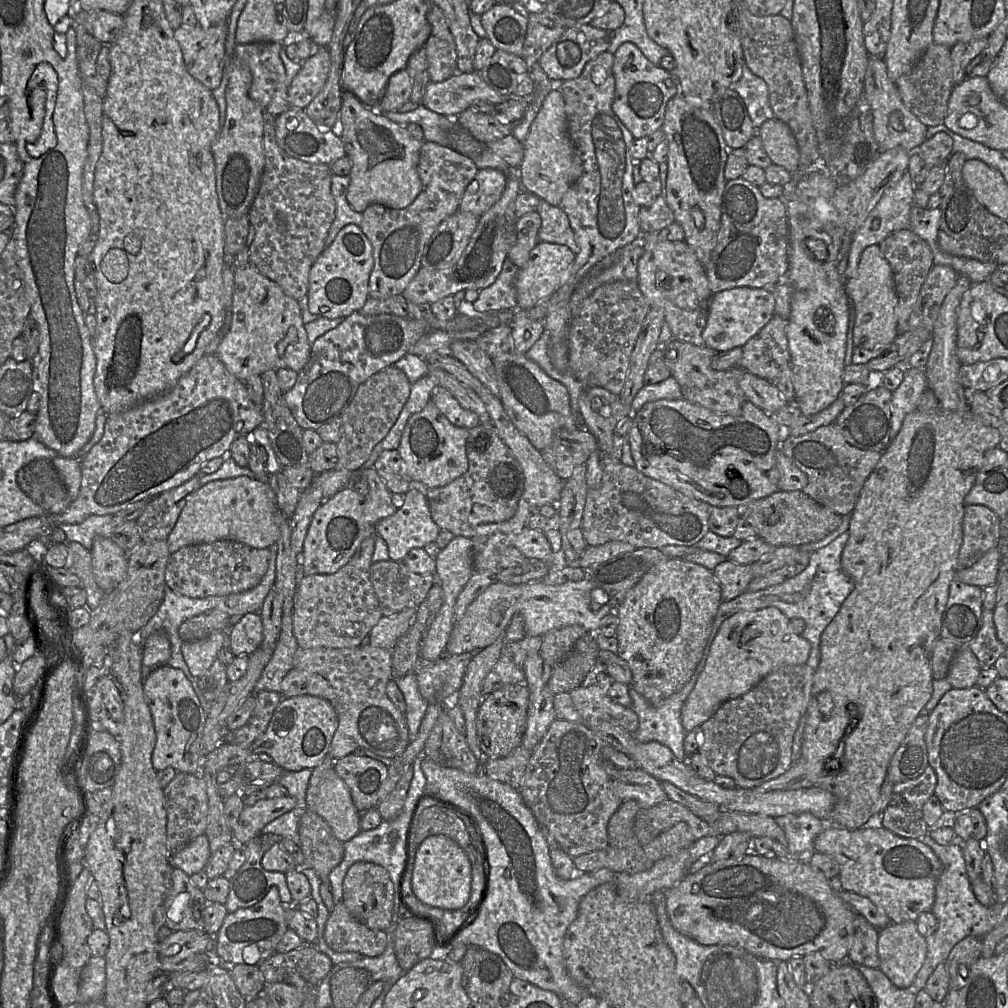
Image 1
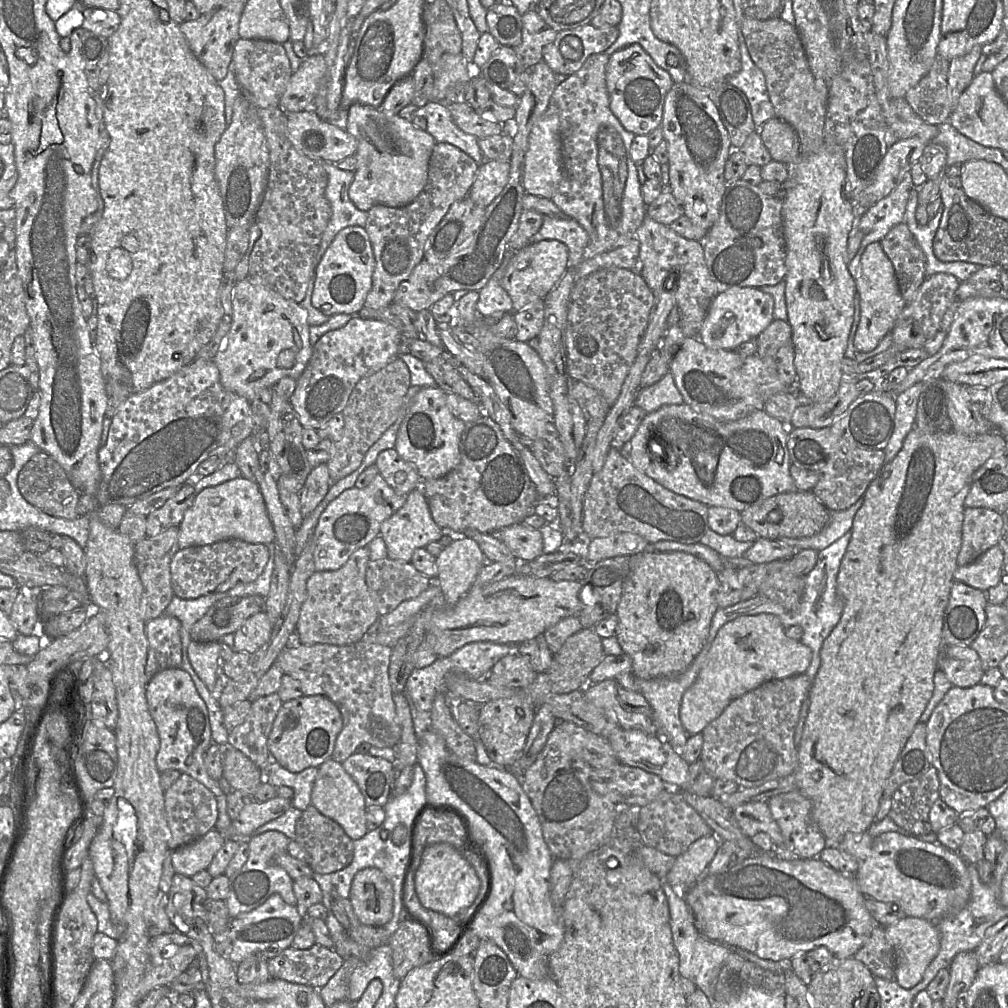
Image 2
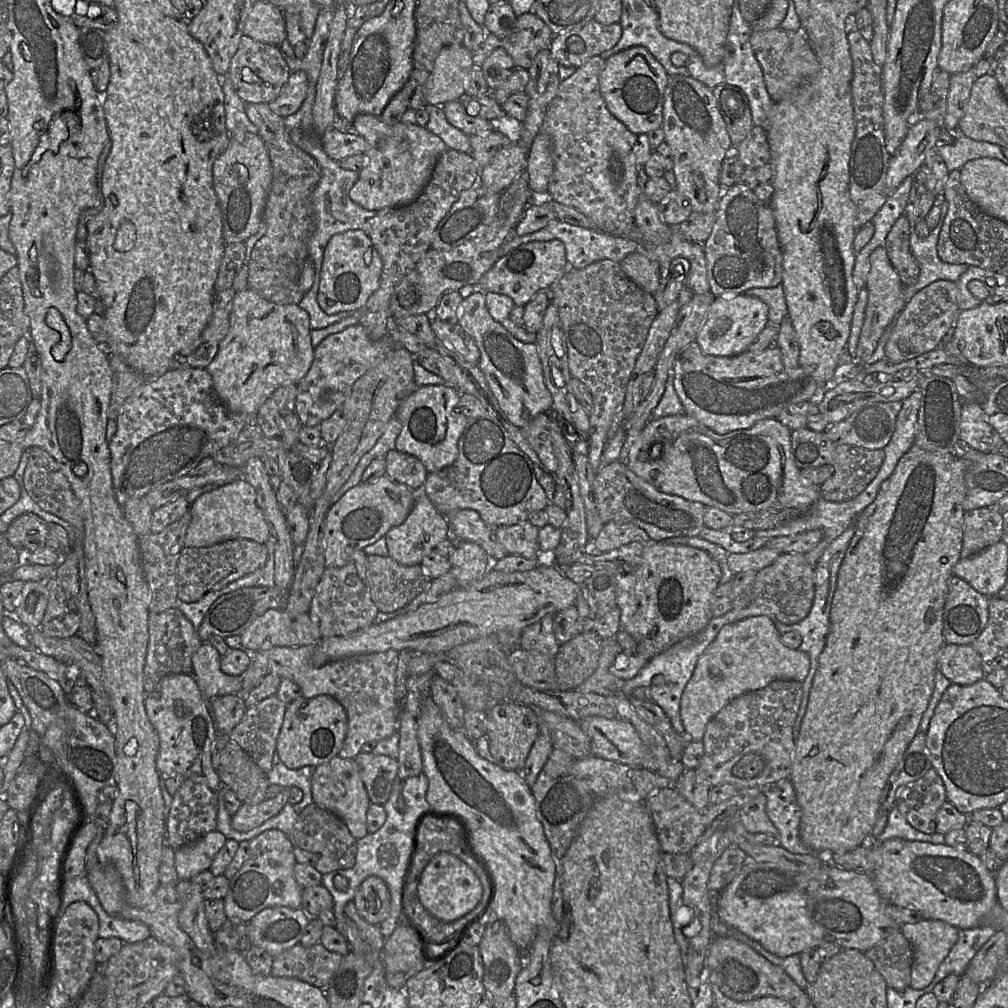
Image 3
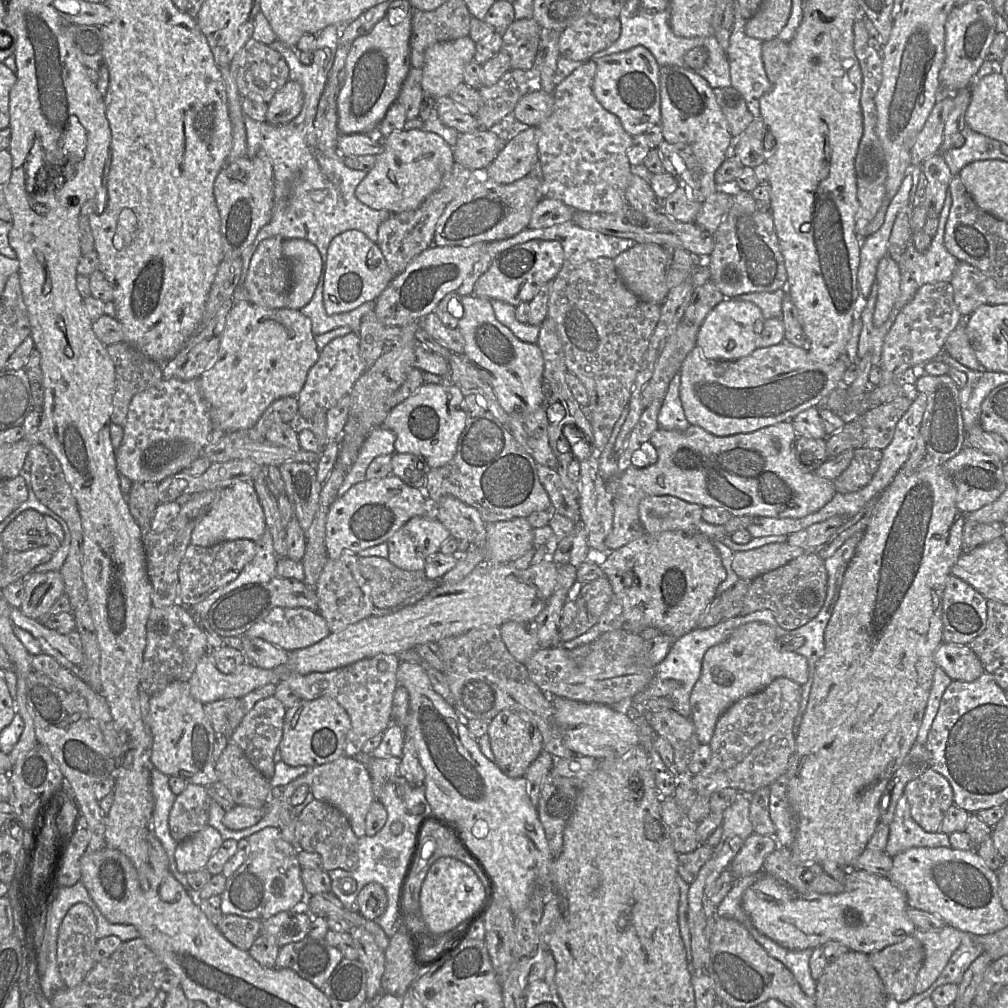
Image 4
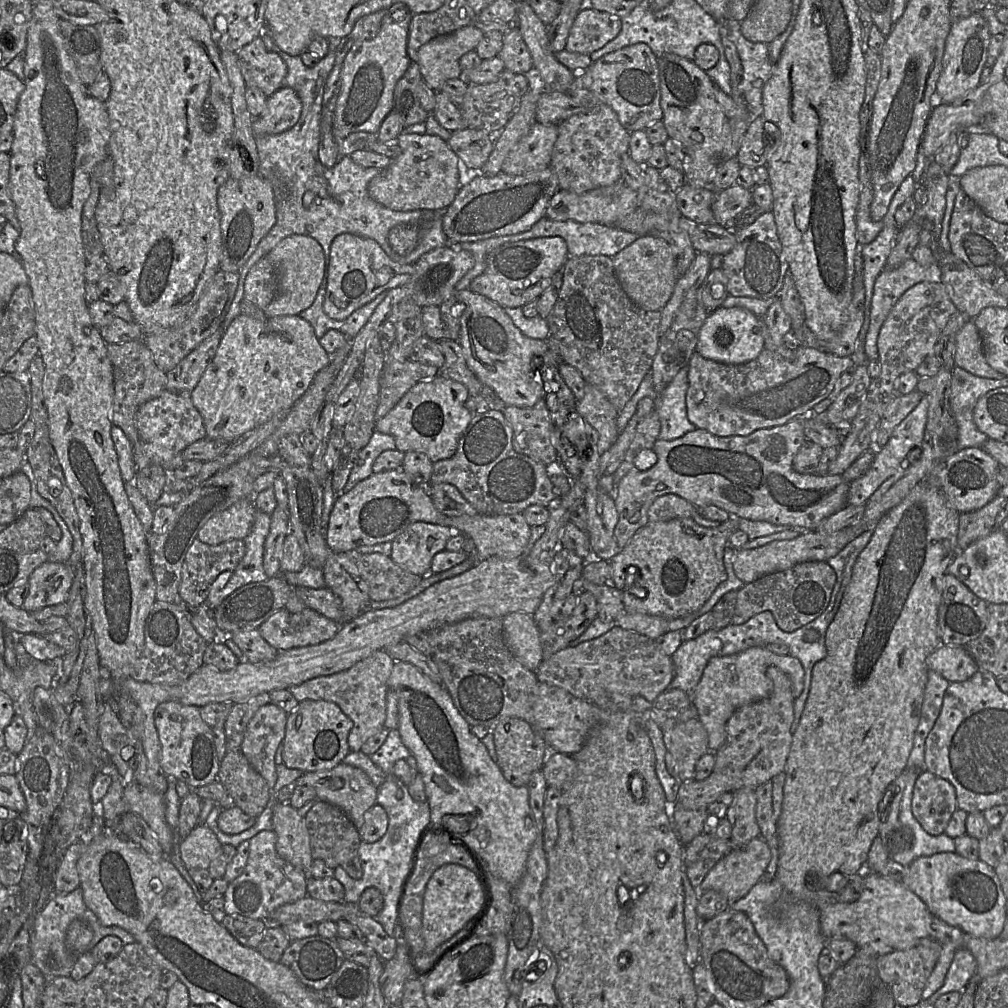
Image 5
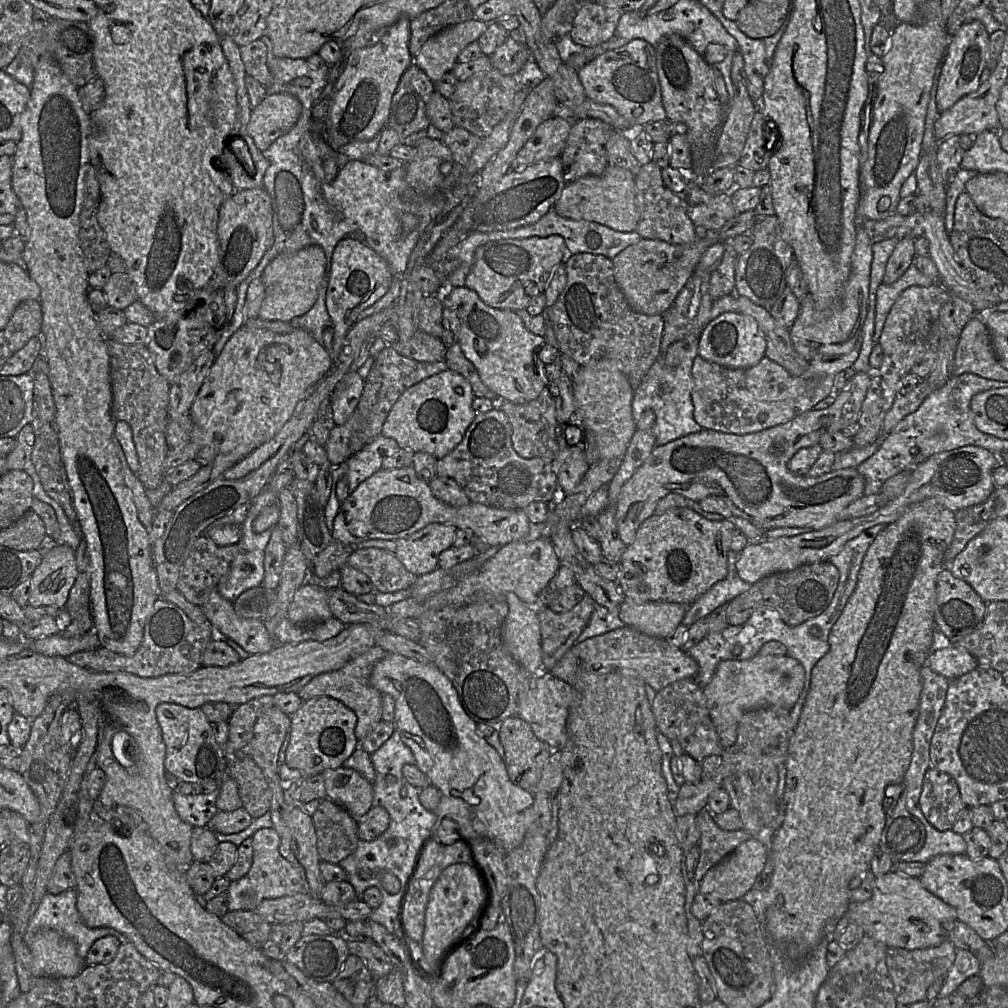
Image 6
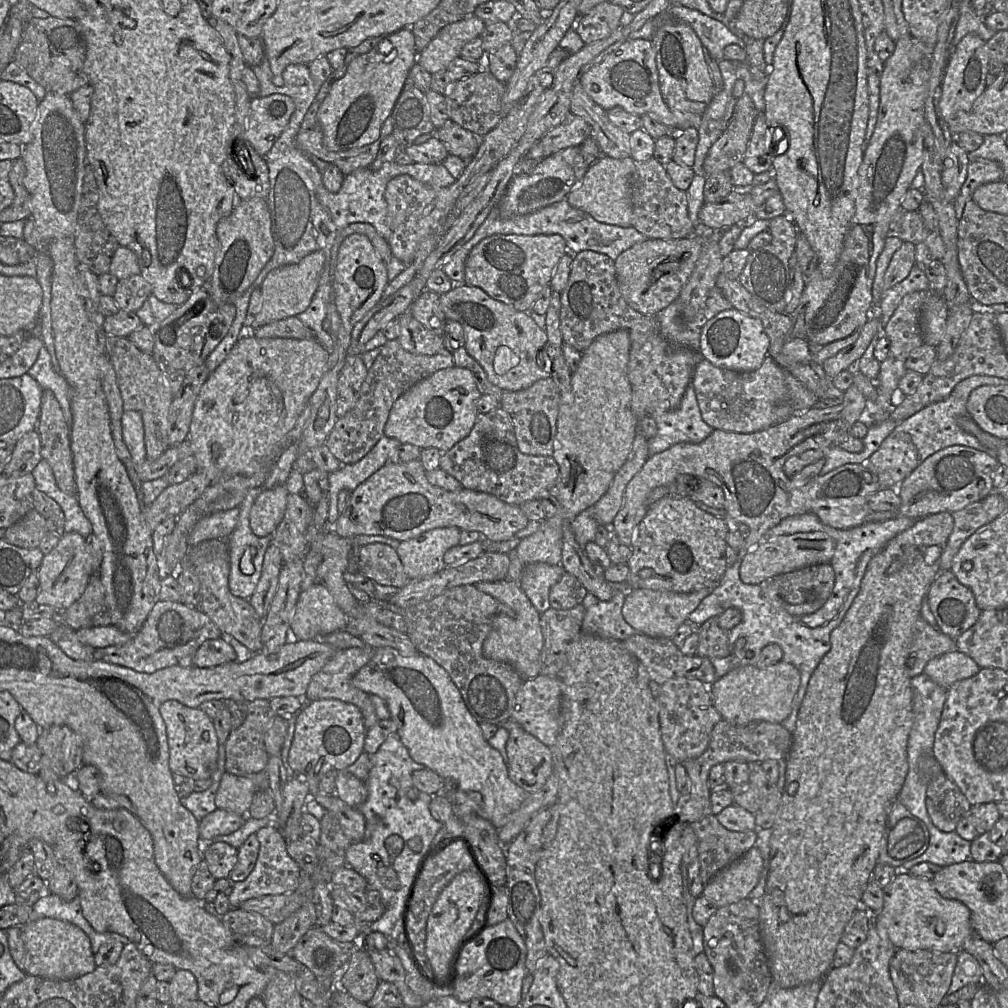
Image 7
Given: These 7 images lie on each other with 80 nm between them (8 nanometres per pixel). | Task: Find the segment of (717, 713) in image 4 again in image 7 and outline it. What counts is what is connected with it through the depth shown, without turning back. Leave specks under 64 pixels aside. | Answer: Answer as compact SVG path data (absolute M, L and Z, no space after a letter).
M779 661L765 668L750 665L734 668L708 686L722 720L735 726L745 726L762 721L781 724L792 711L800 682L799 670L790 663Z

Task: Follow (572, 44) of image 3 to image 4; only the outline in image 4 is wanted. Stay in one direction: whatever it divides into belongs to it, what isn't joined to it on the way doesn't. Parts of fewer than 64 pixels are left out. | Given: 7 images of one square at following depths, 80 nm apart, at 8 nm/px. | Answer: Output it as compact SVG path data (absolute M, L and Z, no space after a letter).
M590 12L560 33L560 56L572 61L588 61L595 53L611 46L620 33L618 18L601 19Z

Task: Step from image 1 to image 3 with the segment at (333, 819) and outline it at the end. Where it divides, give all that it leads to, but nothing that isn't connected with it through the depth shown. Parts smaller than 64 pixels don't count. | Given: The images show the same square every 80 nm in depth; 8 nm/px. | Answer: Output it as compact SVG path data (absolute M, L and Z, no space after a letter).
M335 756L316 766L311 777L311 794L313 803L341 818L356 840L368 834L366 815L371 803L354 759Z

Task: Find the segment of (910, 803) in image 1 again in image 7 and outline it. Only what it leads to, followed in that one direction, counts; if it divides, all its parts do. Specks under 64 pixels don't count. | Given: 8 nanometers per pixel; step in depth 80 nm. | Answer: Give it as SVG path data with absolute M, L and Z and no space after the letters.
M943 772L928 781L926 809L932 823L942 832L952 832L972 808L956 783Z

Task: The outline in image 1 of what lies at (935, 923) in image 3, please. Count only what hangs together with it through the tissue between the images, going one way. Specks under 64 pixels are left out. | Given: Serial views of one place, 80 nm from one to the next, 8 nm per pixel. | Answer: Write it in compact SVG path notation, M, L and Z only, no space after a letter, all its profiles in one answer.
M915 921L891 923L879 930L879 969L895 986L909 987L926 958L925 937L918 932Z

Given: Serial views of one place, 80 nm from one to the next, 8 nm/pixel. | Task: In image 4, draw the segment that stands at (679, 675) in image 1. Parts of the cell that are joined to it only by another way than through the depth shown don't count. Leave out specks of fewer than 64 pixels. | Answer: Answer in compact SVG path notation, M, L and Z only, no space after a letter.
M680 531L645 533L596 559L623 606L624 622L651 627L676 640L697 628L717 588L726 578L720 555L709 538Z

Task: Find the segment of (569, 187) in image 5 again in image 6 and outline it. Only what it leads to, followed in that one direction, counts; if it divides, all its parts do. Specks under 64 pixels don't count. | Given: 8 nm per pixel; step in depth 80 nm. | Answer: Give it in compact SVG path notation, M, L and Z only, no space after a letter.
M583 118L572 126L559 158L567 183L585 176L600 176L609 165L605 144L615 129L597 118Z

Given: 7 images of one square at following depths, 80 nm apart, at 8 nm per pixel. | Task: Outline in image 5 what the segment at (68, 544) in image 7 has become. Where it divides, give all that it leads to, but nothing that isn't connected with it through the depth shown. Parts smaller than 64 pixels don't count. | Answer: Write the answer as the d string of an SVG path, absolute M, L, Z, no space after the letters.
M46 561L28 577L29 594L22 608L34 612L67 602L74 577L74 568L68 563Z

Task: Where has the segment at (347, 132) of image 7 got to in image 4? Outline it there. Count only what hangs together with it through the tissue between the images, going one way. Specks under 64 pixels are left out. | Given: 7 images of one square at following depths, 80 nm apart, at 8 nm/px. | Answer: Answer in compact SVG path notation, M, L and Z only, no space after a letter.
M410 6L404 20L391 25L386 14L372 31L358 37L346 60L346 79L338 96L338 129L341 134L376 133L389 107L397 101L410 69L410 39L415 9Z

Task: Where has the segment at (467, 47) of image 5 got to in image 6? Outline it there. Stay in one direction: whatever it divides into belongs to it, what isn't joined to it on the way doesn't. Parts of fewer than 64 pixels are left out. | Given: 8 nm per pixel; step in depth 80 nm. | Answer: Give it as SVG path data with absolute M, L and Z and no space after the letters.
M473 17L445 28L424 43L414 57L414 63L433 82L440 80L445 73L452 71L460 52L477 41L488 24Z

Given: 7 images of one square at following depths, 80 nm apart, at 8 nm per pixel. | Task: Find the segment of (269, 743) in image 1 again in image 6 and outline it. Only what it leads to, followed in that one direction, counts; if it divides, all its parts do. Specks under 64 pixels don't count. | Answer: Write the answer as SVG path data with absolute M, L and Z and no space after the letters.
M316 697L303 701L290 718L290 739L286 749L285 764L291 769L299 770L303 777L311 777L321 774L326 769L342 766L359 747L355 736L357 717L337 699Z

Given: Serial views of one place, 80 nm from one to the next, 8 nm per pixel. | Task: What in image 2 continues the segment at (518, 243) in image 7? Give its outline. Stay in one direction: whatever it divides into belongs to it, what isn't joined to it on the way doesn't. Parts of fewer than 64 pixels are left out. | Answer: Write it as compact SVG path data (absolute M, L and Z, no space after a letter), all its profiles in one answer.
M558 240L528 244L514 253L501 280L501 286L512 300L512 313L521 311L547 296L567 270L568 253L567 246Z

